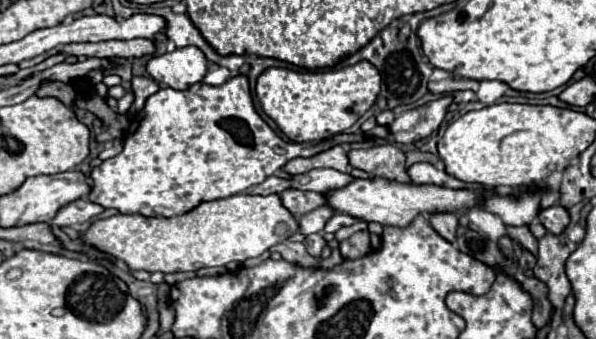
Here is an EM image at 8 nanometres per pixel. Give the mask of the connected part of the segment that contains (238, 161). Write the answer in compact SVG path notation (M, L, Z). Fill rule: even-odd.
M247 76L229 78L221 86L199 82L187 90L161 88L147 98L145 108L131 124L123 150L93 168L93 186L87 198L103 208L115 208L121 214L163 218L181 216L203 202L245 192L273 176L293 158L311 158L337 144L369 138L367 134L337 134L317 144L285 142L257 114Z

